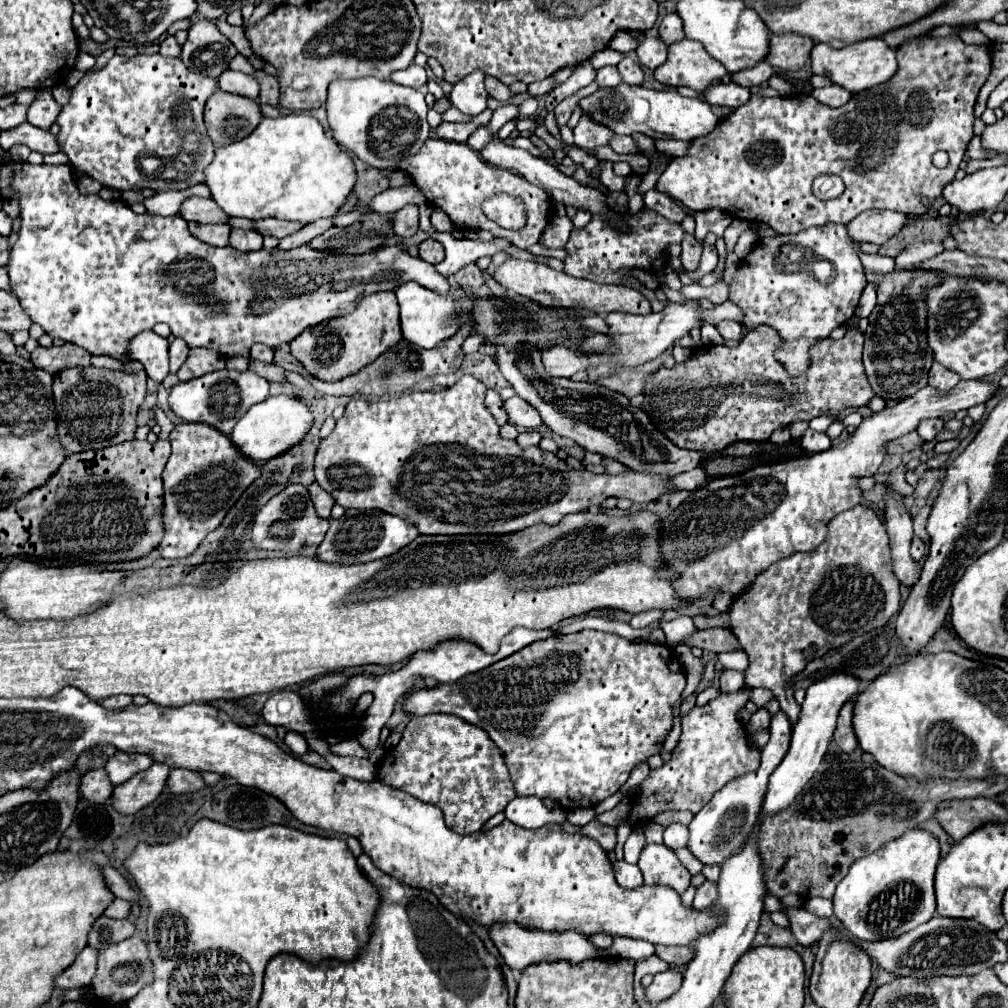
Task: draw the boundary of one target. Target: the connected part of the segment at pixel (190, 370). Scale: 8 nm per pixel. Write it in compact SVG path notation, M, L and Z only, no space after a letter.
M191 348L189 358L177 372L177 378L181 382L185 382L185 380L203 376L203 374L209 374L209 372L215 372L221 368L225 368L225 358L221 354L217 354L213 350L205 350L205 348Z

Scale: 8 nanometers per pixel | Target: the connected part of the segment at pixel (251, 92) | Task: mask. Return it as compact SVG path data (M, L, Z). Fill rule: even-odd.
M225 70L219 76L219 88L223 92L247 96L247 98L257 98L259 96L259 84L249 74L243 74L243 72Z

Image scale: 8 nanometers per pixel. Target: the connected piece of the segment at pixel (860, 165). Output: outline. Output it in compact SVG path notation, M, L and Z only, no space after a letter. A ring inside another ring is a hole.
M959 36L917 38L897 48L897 64L899 68L889 82L853 94L841 108L825 106L811 95L763 98L753 94L745 106L721 120L709 136L693 140L687 156L673 158L661 174L657 190L689 210L721 208L733 218L763 222L779 234L797 234L829 222L849 224L849 220L871 208L913 216L925 214L927 206L921 204L921 196L935 202L943 194L943 188L955 178L965 148L973 138L973 106L991 72L991 48L965 44ZM939 150L949 154L949 166L945 168L933 164L933 154ZM819 174L843 176L845 192L833 200L813 196L811 182Z

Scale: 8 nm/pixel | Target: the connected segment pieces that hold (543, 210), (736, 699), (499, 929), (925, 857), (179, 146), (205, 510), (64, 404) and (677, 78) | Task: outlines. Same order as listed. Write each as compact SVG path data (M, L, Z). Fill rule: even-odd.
M429 138L417 154L401 160L399 164L395 164L395 168L409 172L409 176L413 178L415 186L423 192L427 202L435 208L441 208L451 218L453 226L459 230L489 230L497 238L505 238L517 248L527 248L527 246L539 242L545 226L549 224L551 198L547 196L547 192L543 188L529 184L523 176L517 176L515 172L487 164L485 160L481 160L479 152L471 150L467 144L447 142L441 138ZM499 192L521 196L525 200L527 226L523 230L517 230L517 232L505 230L499 224L493 224L481 212L481 200L485 200L485 196L499 194Z
M743 688L733 694L721 694L705 706L695 706L681 718L683 732L677 750L661 768L651 768L649 776L641 782L627 818L631 826L645 824L645 820L649 822L667 810L689 810L697 814L727 782L759 768L761 752L749 744L745 726L737 720L737 710L743 708L747 700L749 690Z
M495 922L493 928L489 928L489 936L495 942L495 946L499 948L505 964L509 968L517 968L523 970L527 968L531 962L539 962L543 958L569 958L571 964L579 964L585 958L597 956L597 954L607 954L599 948L595 948L585 936L581 936L579 932L573 930L565 930L565 932L545 932L545 930L529 930L529 928L521 928L515 922Z
M915 828L913 832L907 832L905 836L891 840L889 844L883 844L877 852L857 860L857 864L853 864L853 868L849 868L849 874L839 882L835 896L833 896L835 918L853 938L867 940L867 942L901 936L901 934L917 928L919 924L931 920L935 914L933 878L935 878L937 862L939 862L939 842L927 830Z
M161 54L153 56L113 56L109 64L73 86L71 100L63 106L57 124L61 132L57 136L61 150L69 156L69 162L95 178L107 188L115 190L185 190L189 186L201 184L205 180L205 168L213 162L215 146L207 136L203 124L203 108L209 96L217 90L217 80L201 76L199 72L189 72L181 58L165 58Z
M177 424L171 434L171 458L163 470L163 558L187 558L213 532L229 508L259 476L261 468L233 446L231 438L209 424Z
M67 368L59 372L53 382L53 398L57 406L57 422L59 422L59 440L67 448L67 452L85 452L85 450L101 450L107 446L115 446L127 440L135 440L137 430L137 410L145 400L145 372L115 372L105 368ZM99 416L121 416L121 418L99 418Z
M681 40L669 46L667 62L655 70L655 80L665 86L689 86L703 92L711 82L721 80L727 70L713 60L695 40Z

